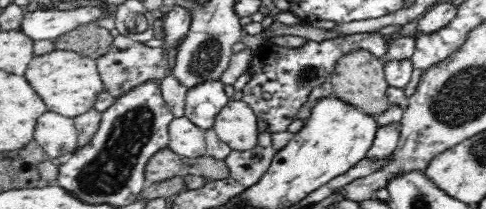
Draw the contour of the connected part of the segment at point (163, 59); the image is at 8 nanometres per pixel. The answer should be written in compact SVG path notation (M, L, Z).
M121 34L113 39L110 49L104 55L95 59L95 64L105 89L116 98L144 80L165 78L168 76L169 67L167 56L163 55L161 47L150 48L144 46L142 42L134 41Z

